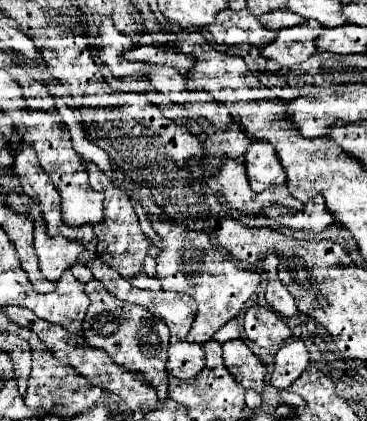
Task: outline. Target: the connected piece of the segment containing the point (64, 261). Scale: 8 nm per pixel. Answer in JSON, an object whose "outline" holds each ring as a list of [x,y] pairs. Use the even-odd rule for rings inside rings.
{"outline":[[[35,229],[35,249],[43,277],[57,281],[63,271],[77,259],[83,245],[65,237],[49,237],[45,229]]]}

